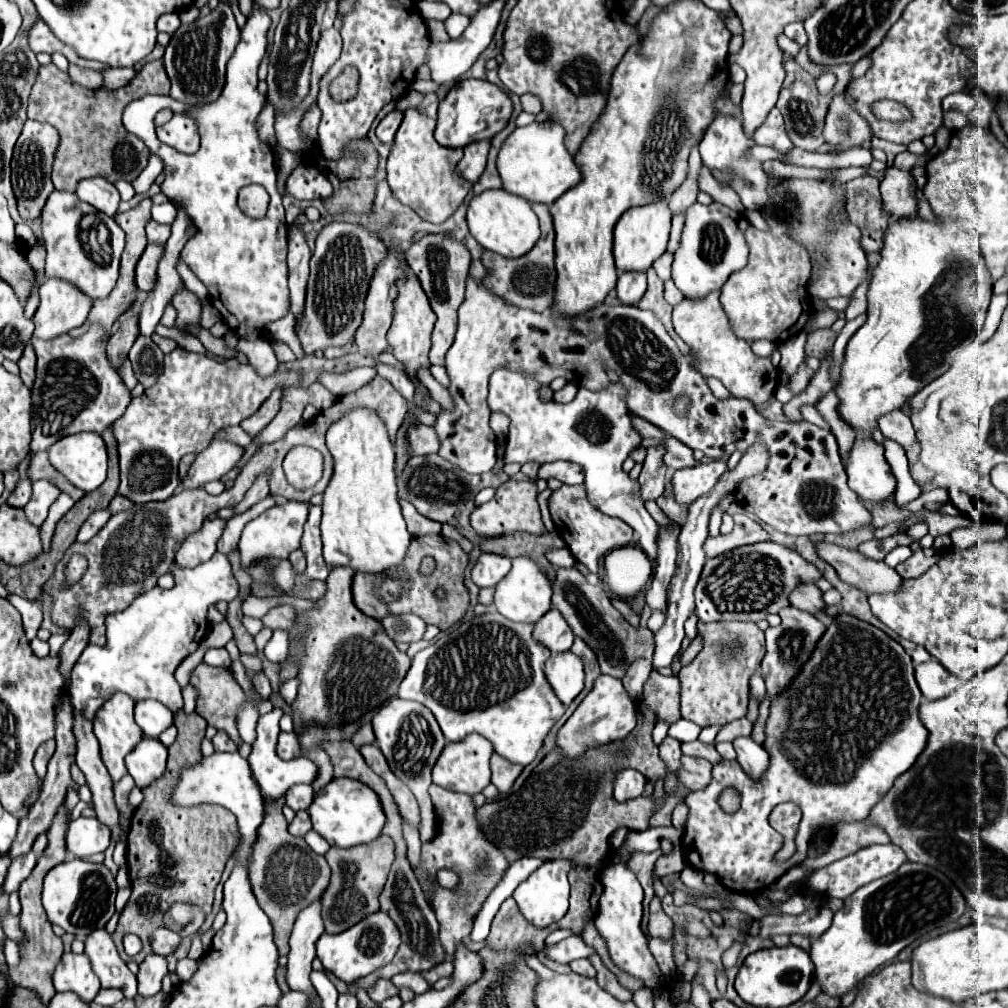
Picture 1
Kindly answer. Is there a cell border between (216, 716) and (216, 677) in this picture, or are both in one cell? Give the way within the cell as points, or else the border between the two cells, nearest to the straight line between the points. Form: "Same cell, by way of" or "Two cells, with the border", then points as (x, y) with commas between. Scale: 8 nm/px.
Same cell, by way of (212, 698)

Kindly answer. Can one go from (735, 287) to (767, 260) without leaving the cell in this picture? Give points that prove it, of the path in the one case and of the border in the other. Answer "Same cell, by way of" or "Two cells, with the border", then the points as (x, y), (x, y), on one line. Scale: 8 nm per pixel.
Same cell, by way of (755, 280)

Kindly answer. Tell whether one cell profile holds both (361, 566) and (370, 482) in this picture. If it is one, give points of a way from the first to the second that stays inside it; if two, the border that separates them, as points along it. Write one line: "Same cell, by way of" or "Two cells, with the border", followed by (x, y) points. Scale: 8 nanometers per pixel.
Same cell, by way of (370, 555)

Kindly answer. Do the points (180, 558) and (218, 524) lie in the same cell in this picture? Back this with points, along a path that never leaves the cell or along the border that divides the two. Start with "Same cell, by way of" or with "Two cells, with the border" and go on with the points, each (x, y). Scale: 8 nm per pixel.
Same cell, by way of (199, 539)

